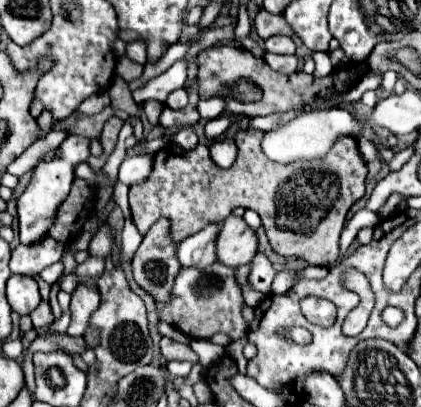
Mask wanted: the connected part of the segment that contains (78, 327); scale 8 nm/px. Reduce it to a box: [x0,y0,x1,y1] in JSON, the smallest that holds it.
[67,286,99,336]

